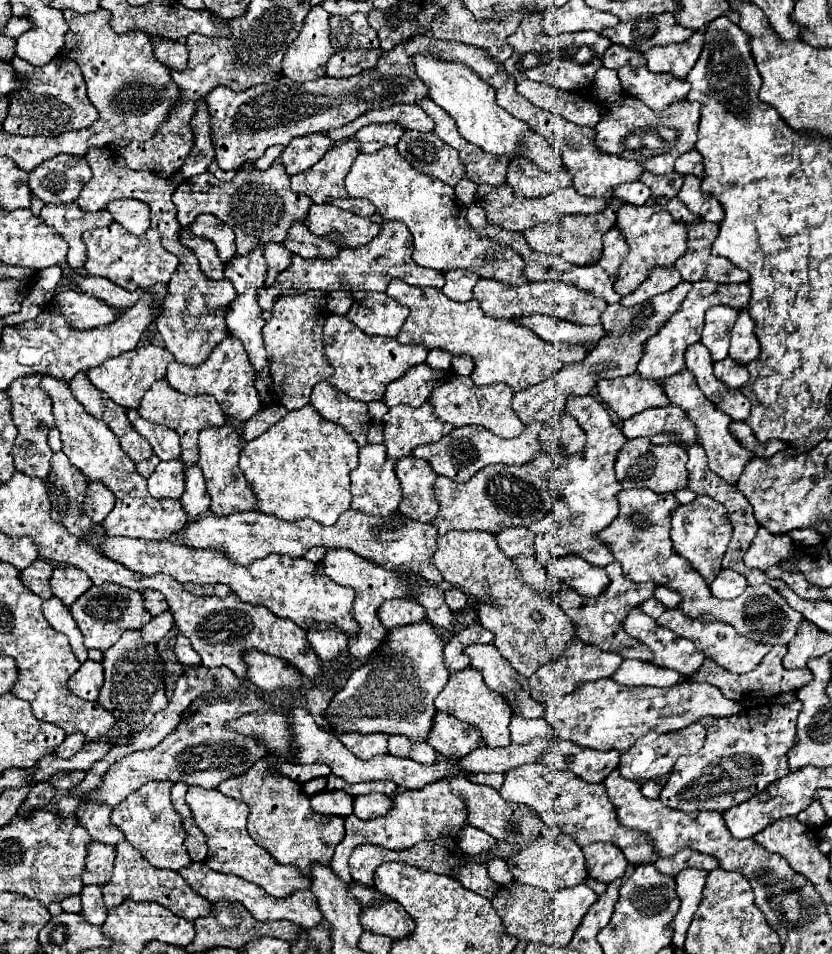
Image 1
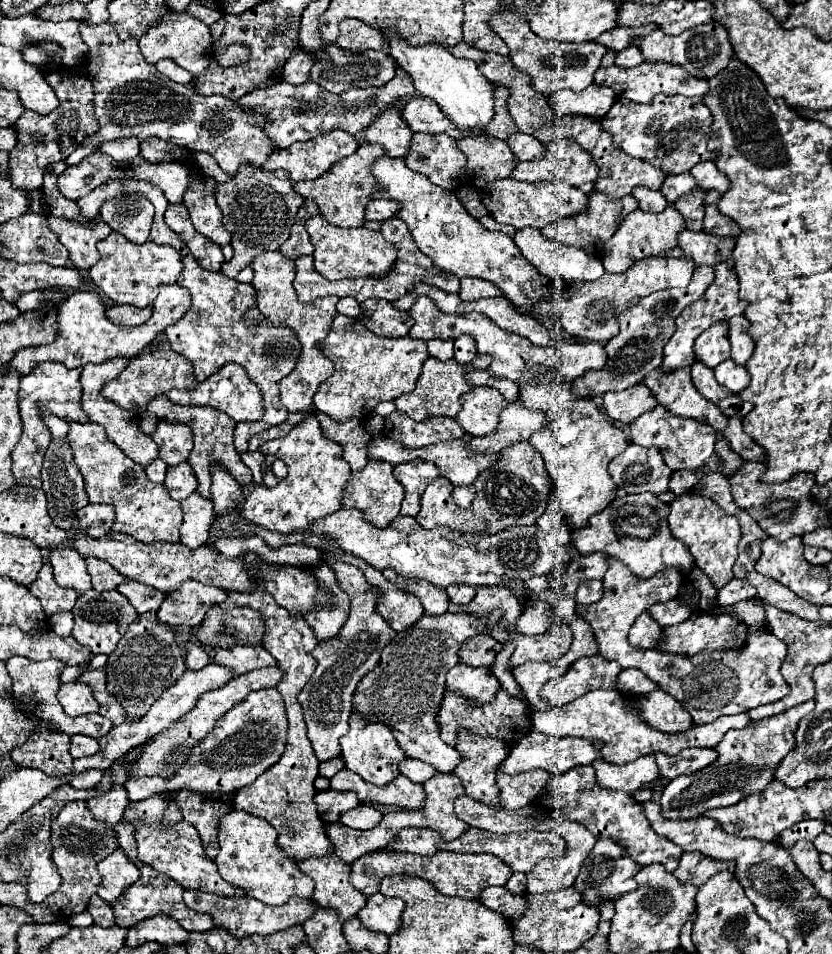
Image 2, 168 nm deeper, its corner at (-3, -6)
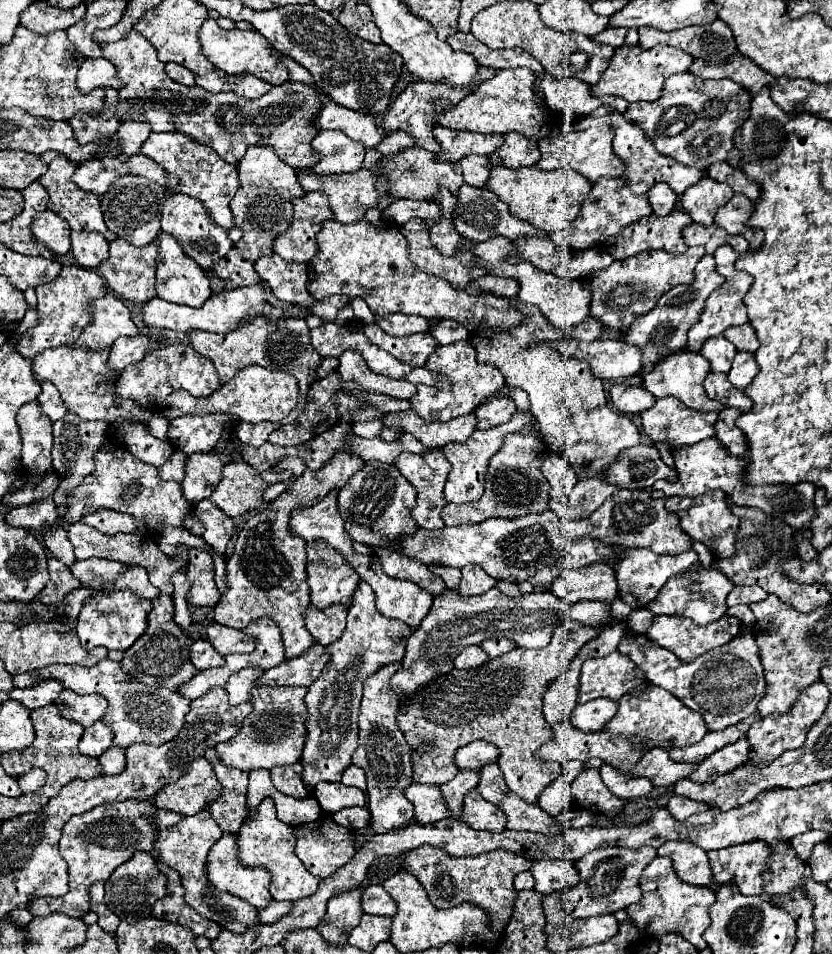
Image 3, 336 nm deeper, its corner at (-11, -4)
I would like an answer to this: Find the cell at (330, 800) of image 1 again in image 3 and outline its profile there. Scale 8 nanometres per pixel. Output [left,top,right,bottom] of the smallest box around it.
[313,783,367,815]

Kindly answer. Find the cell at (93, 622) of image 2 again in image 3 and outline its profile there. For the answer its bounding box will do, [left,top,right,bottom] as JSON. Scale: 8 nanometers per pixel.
[77,589,151,649]

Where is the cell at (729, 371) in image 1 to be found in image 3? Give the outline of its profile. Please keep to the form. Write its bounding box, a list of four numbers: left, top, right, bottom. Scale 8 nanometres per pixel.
[727,351,759,389]

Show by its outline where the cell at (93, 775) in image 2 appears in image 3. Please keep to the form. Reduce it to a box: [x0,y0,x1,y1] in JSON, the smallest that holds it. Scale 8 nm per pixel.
[99,747,125,775]

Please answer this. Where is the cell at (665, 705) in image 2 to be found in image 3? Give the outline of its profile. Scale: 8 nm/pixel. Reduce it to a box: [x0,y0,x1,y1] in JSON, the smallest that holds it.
[537,683,707,773]

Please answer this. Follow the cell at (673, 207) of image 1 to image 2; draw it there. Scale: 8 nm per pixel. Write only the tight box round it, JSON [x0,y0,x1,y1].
[675,187,703,231]

